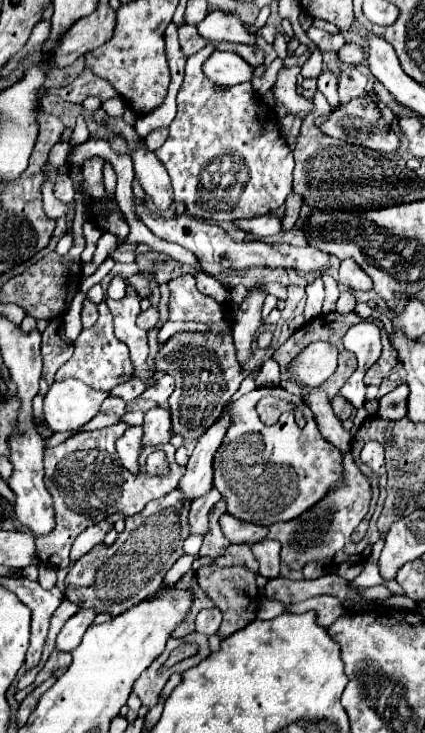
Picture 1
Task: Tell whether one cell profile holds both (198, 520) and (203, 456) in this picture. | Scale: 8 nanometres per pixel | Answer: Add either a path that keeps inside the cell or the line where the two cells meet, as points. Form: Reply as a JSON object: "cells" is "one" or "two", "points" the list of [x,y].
{"cells":"two","points":[[193,500],[197,500],[200,497],[203,497],[206,493],[208,493],[210,489],[213,489],[213,486]]}

